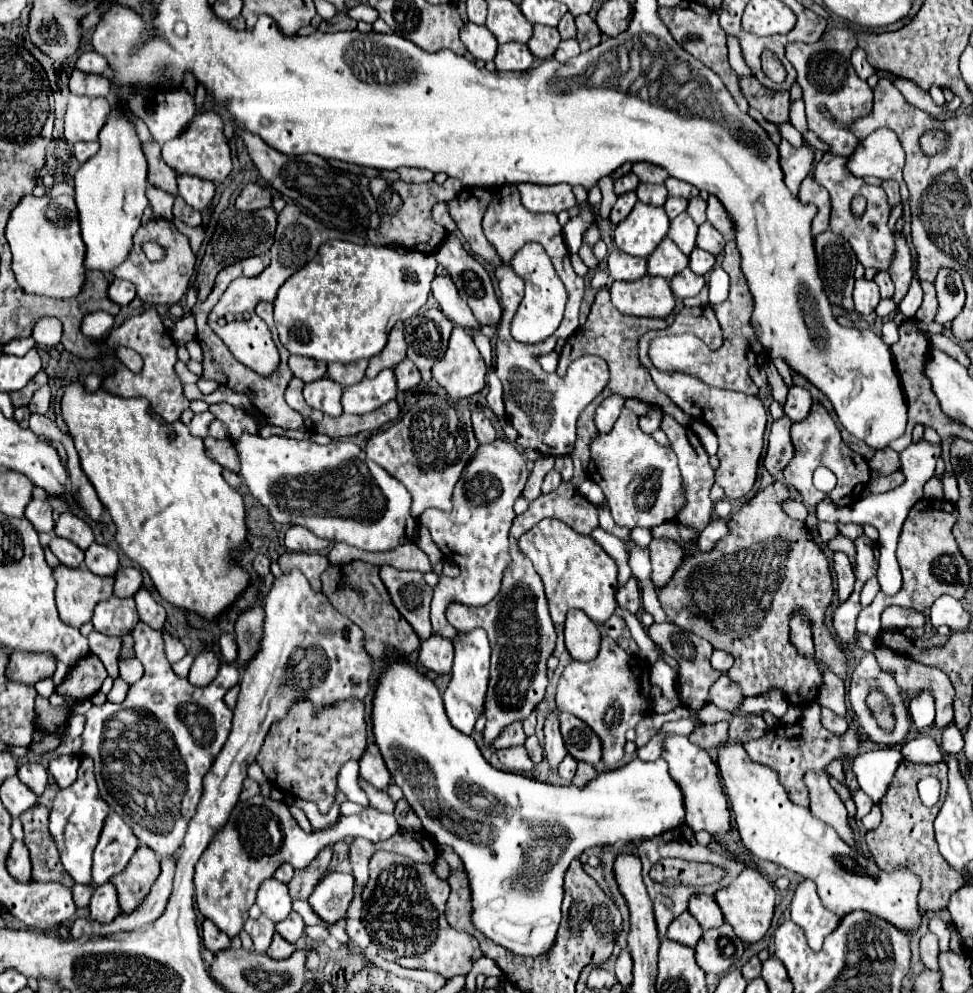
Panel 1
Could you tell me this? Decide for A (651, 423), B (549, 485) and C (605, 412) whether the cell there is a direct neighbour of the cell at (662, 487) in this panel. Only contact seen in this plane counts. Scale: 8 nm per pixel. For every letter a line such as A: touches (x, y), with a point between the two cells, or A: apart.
A: touches (642, 430)
B: apart
C: touches (613, 424)

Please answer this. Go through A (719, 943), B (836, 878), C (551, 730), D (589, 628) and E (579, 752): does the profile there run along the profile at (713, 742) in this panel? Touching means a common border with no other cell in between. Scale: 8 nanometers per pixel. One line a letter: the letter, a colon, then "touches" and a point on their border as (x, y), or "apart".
A: apart
B: touches (721, 744)
C: apart
D: apart
E: apart

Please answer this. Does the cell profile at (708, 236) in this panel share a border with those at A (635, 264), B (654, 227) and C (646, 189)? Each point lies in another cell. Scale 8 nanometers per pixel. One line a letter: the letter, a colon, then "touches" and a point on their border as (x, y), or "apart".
A: apart
B: apart
C: apart

